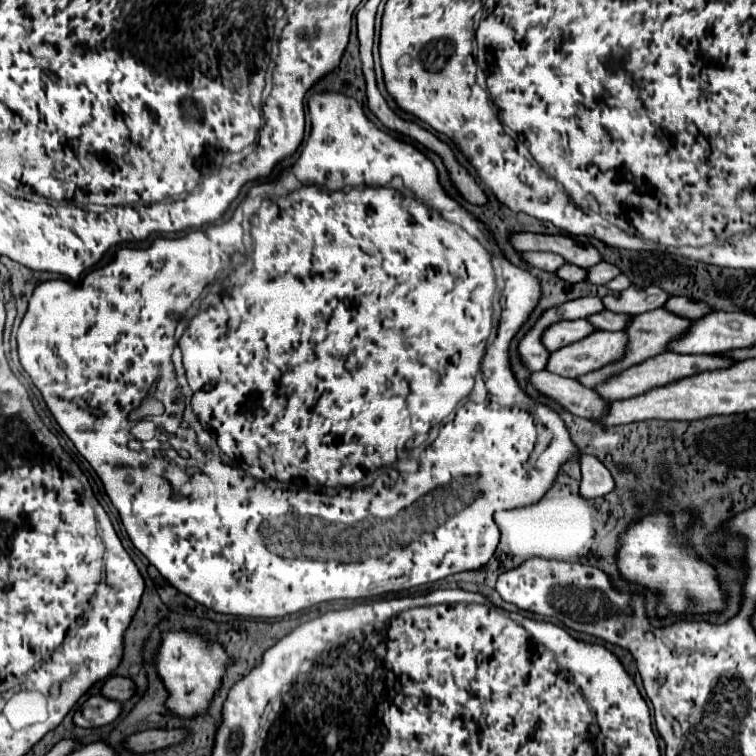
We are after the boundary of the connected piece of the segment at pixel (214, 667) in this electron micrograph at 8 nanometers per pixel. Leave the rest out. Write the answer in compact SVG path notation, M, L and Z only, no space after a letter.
M167 632L157 656L157 670L169 690L167 706L175 710L181 718L191 718L207 710L209 700L221 686L221 678L229 666L231 658L219 642L209 642L199 634L189 632Z

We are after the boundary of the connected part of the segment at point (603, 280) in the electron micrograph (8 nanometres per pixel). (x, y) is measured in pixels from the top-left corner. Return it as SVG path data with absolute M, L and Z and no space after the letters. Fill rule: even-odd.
M599 262L597 266L589 268L587 272L589 272L587 274L587 280L591 284L607 284L609 280L613 280L615 276L621 274L621 270L615 264L609 264L609 262Z

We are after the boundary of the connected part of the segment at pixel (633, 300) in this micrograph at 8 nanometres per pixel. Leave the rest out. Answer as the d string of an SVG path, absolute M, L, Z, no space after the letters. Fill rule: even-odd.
M631 286L629 290L623 290L621 294L609 294L603 298L605 308L621 314L643 314L651 312L657 308L663 308L663 302L667 302L669 294L657 286L649 288L635 288Z

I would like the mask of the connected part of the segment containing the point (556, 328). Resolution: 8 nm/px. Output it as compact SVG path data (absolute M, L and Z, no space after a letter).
M563 320L559 324L553 324L545 334L543 334L543 344L555 352L561 350L563 346L569 346L573 342L579 342L587 338L587 334L597 332L595 326L591 326L589 320Z

